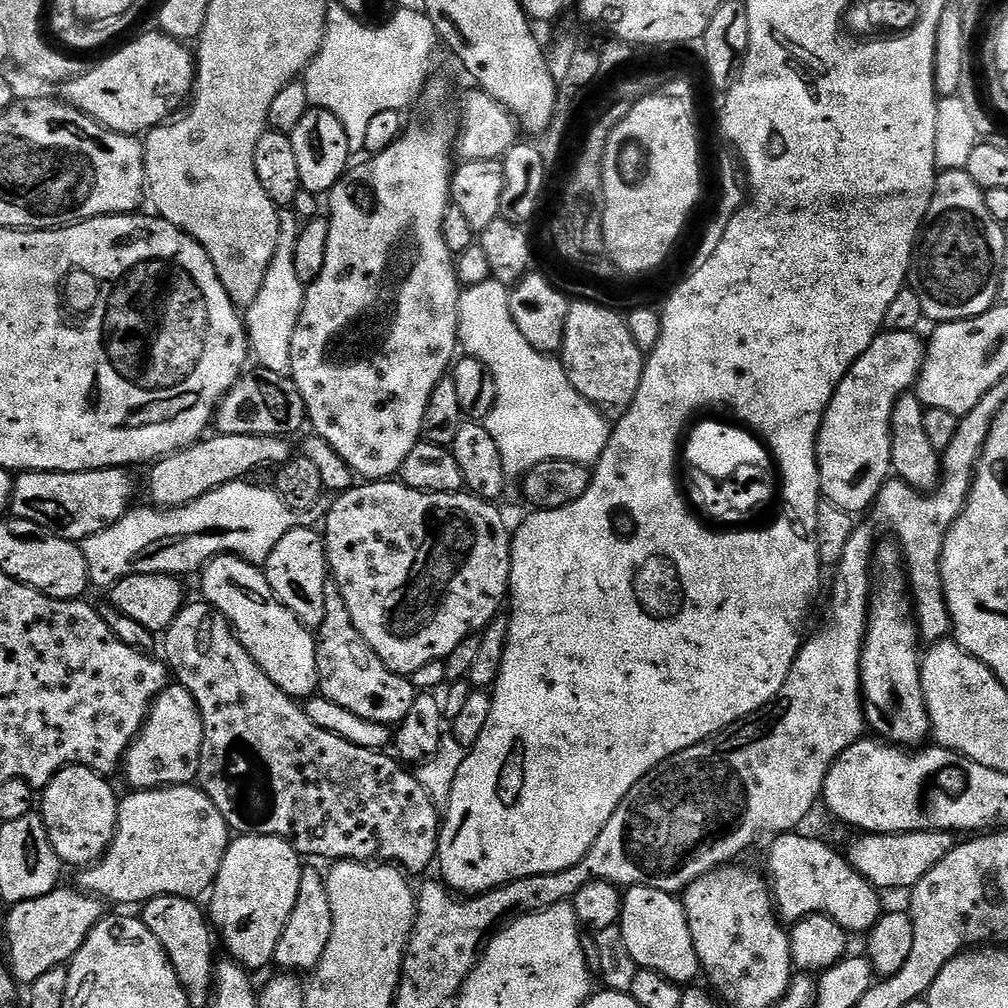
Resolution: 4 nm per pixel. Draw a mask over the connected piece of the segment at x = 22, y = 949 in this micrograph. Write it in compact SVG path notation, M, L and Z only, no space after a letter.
M58 886L42 898L13 904L7 909L8 921L4 924L4 940L8 943L6 963L13 980L21 985L30 986L42 978L46 970L65 967L78 954L90 930L94 930L96 923L106 915L105 901L75 887L64 887Z

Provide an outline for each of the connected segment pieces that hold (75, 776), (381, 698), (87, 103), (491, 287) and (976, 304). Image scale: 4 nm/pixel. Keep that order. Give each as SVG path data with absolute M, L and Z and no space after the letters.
M72 764L63 768L42 790L38 800L38 814L44 820L50 846L65 865L88 866L100 859L112 845L118 818L118 795L108 785L105 777L99 776L86 766Z
M328 583L326 586L326 618L318 629L316 642L316 661L318 662L318 692L325 696L334 706L342 706L342 710L350 710L350 714L358 714L358 718L366 718L370 722L378 722L389 726L399 726L410 714L410 706L414 706L414 698L418 695L416 687L412 685L411 679L407 676L400 676L397 672L391 672L374 654L362 634L352 624L350 610L346 610L346 602L338 590L338 586Z
M159 30L148 32L106 57L101 64L93 63L86 74L59 85L59 99L85 112L103 128L127 136L147 134L171 121L194 91L196 62L193 53L184 48L187 47L181 41Z
M491 279L482 282L478 286L470 286L464 288L460 294L460 305L458 306L458 344L467 355L474 357L475 360L482 361L491 371L494 378L494 386L496 387L496 401L490 410L486 421L486 427L490 438L494 438L494 442L498 442L498 454L502 454L502 466L504 467L505 477L516 478L523 477L524 473L530 471L534 466L538 466L538 462L546 462L547 460L569 460L570 462L578 462L585 466L595 465L600 455L606 450L608 445L608 437L610 435L610 424L603 412L596 408L590 402L586 402L586 398L582 398L582 394L578 394L578 390L574 390L574 386L569 382L568 375L564 369L563 363L555 355L547 352L539 352L534 350L534 346L530 346L530 342L526 342L526 338L522 338L522 330L518 330L518 326L514 326L514 322L510 318L510 306L508 305L509 289L498 281Z
M963 168L941 171L936 177L930 210L926 210L926 218L920 223L920 232L912 248L912 264L907 278L914 294L918 294L918 302L922 302L922 310L929 321L972 320L983 312L989 312L997 303L1006 228L992 217L990 210L986 210L984 194Z

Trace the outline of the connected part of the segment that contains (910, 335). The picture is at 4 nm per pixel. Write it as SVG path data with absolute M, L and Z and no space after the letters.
M881 331L875 342L854 362L852 369L842 378L834 398L824 411L824 421L816 433L816 469L820 475L820 491L827 503L838 506L843 512L857 514L873 507L880 487L890 479L890 434L892 433L892 411L900 396L905 395L920 377L926 347L916 332Z

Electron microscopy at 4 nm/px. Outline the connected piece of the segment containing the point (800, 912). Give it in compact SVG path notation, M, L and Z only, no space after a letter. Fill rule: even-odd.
M793 830L775 837L776 840L768 848L768 872L767 879L770 881L772 898L776 906L776 914L785 925L797 924L807 916L825 916L838 926L842 926L849 934L861 932L867 934L872 927L880 921L882 907L880 908L881 893L858 871L847 857L840 851L835 852L828 844L815 840L812 836L799 836L799 831Z

